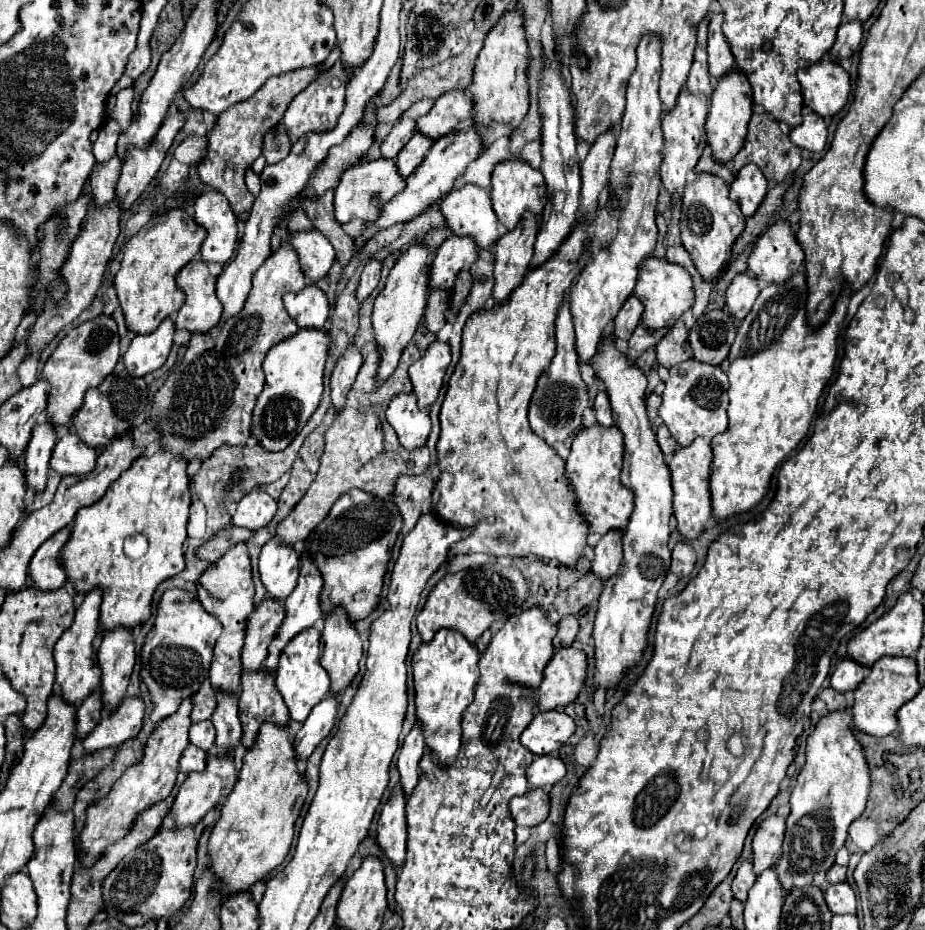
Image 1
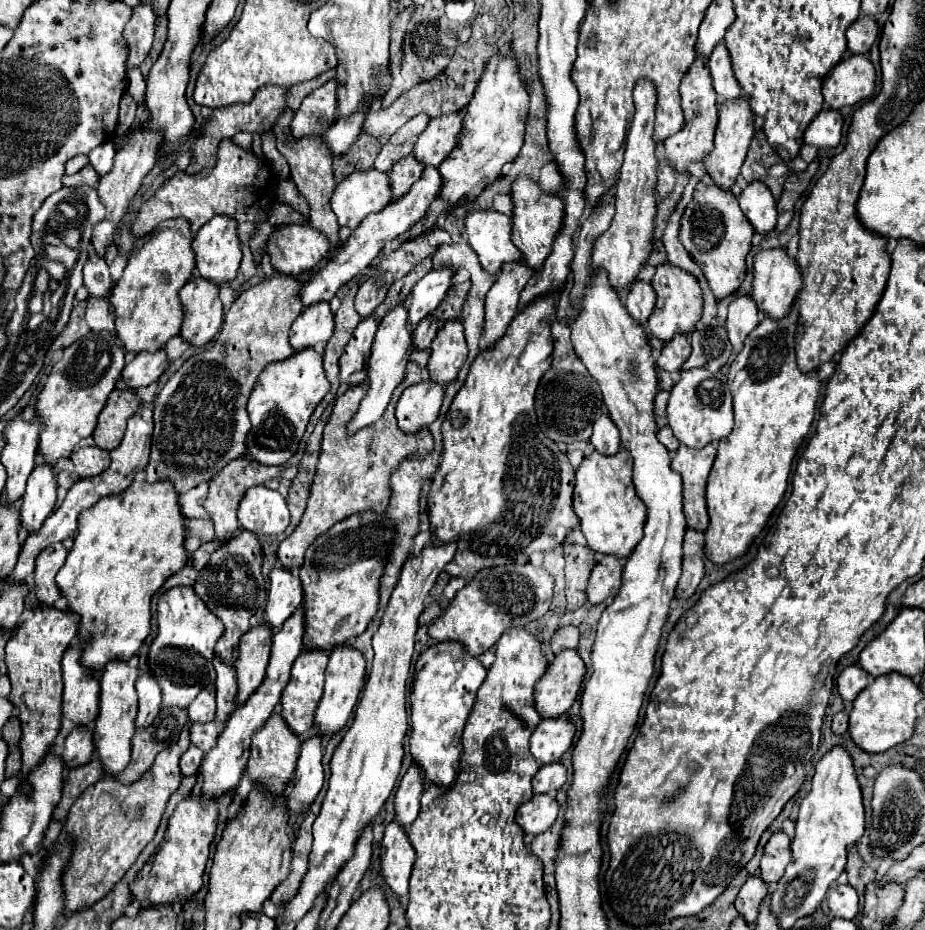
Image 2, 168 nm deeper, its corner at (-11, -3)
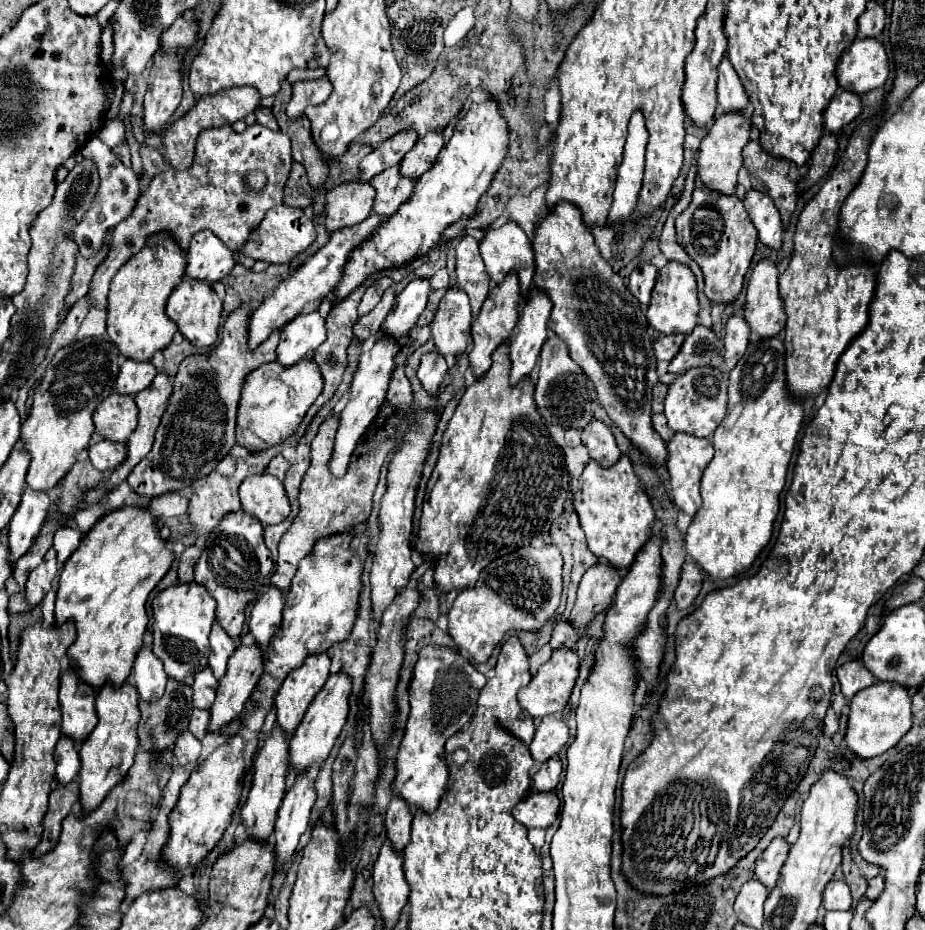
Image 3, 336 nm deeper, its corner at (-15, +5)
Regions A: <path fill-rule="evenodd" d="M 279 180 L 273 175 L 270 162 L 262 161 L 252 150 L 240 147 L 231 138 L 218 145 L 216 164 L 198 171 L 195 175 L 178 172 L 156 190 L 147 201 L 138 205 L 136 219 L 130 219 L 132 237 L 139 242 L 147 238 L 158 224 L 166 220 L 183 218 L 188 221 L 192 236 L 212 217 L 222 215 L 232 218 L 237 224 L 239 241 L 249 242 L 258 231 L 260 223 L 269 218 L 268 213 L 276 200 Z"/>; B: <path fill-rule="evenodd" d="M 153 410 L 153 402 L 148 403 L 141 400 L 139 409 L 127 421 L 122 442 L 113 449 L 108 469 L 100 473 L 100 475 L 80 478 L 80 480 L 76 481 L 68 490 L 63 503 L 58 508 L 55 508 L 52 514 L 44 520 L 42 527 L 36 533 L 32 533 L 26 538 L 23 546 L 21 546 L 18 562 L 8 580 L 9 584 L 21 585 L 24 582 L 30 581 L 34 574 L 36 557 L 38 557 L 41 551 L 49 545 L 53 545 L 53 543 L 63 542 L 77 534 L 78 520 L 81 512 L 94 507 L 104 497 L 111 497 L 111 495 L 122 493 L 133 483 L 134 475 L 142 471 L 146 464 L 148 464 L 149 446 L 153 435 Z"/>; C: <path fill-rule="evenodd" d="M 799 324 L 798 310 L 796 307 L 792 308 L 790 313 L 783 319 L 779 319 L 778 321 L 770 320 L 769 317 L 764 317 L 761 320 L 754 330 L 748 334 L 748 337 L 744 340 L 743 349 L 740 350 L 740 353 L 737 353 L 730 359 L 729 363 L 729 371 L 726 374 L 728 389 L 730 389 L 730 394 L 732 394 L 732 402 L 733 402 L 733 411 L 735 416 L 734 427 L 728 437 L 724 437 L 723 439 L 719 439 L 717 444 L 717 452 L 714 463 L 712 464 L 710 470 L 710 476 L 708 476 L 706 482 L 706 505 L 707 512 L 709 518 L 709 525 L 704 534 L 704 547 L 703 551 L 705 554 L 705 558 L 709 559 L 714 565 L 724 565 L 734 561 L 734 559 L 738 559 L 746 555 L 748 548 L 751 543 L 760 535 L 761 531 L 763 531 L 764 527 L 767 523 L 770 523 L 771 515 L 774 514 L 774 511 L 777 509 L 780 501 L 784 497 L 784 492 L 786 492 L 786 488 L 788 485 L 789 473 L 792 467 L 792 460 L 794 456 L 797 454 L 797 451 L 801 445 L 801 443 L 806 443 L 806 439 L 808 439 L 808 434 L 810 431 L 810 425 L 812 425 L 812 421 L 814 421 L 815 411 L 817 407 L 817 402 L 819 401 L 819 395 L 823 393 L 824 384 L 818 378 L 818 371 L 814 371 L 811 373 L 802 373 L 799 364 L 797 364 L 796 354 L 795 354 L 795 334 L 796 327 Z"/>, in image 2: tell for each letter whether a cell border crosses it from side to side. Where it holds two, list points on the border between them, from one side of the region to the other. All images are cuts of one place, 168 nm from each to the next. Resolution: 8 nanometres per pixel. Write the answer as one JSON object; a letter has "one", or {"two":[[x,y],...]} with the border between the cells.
{"A":"one","B":"one","C":"one"}

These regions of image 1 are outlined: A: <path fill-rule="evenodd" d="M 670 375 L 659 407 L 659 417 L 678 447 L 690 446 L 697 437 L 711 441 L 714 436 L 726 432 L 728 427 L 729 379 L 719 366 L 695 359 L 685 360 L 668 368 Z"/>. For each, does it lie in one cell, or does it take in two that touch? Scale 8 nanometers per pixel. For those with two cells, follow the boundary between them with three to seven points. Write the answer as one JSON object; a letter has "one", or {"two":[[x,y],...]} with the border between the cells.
{"A":"one"}

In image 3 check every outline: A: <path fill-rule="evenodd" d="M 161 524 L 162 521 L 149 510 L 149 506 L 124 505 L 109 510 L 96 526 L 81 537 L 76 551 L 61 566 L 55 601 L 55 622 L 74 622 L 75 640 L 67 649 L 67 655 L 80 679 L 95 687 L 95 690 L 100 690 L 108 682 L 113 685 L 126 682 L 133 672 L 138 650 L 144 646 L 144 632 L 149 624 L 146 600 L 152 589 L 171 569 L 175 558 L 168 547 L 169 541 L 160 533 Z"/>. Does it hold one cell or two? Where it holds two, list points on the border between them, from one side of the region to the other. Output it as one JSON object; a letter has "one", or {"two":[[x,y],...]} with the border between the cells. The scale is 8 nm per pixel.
{"A":"one"}

